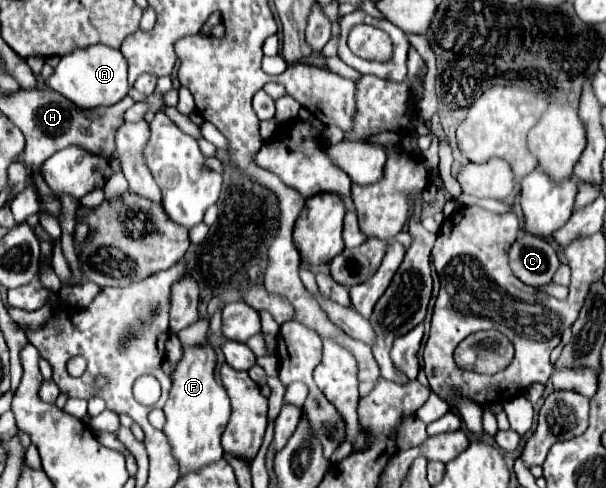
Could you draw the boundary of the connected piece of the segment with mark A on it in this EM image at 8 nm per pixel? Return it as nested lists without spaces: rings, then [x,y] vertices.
[[[98,43],[62,55],[60,63],[54,67],[54,73],[48,79],[44,79],[44,83],[50,89],[64,95],[74,105],[78,105],[80,109],[94,109],[102,105],[114,105],[128,93],[126,69],[128,69],[126,59],[118,49]]]

